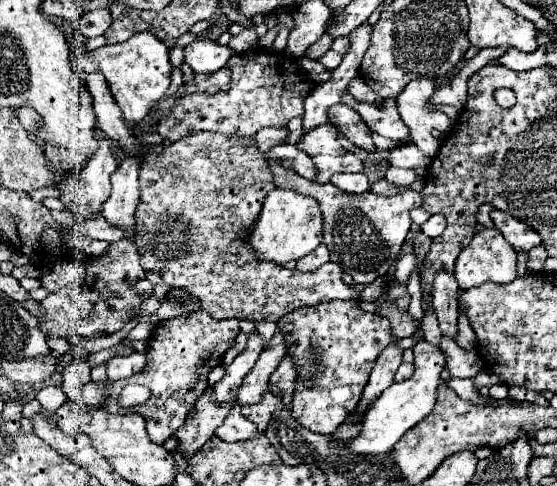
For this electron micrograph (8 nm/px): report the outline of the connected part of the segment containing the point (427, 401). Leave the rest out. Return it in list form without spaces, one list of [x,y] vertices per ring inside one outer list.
[[[419,341],[413,347],[415,353],[415,373],[401,381],[401,383],[393,383],[391,387],[387,387],[369,407],[369,411],[363,417],[363,429],[359,433],[359,437],[353,441],[353,445],[349,447],[351,451],[363,453],[363,455],[379,455],[379,453],[387,453],[393,449],[393,445],[397,443],[397,439],[401,439],[411,427],[415,427],[421,419],[425,419],[437,399],[437,387],[441,385],[441,371],[445,367],[445,355],[441,353],[441,349],[429,341]]]

